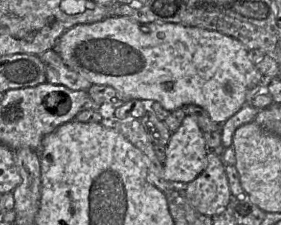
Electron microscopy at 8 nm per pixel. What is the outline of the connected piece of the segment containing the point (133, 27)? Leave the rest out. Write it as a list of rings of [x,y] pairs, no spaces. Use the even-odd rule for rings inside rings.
[[[110,16],[71,27],[61,35],[54,49],[70,69],[91,84],[113,87],[125,102],[158,102],[170,112],[193,104],[203,108],[220,125],[247,104],[247,93],[260,80],[249,50],[239,40],[218,31],[176,23],[141,23],[129,17]]]

